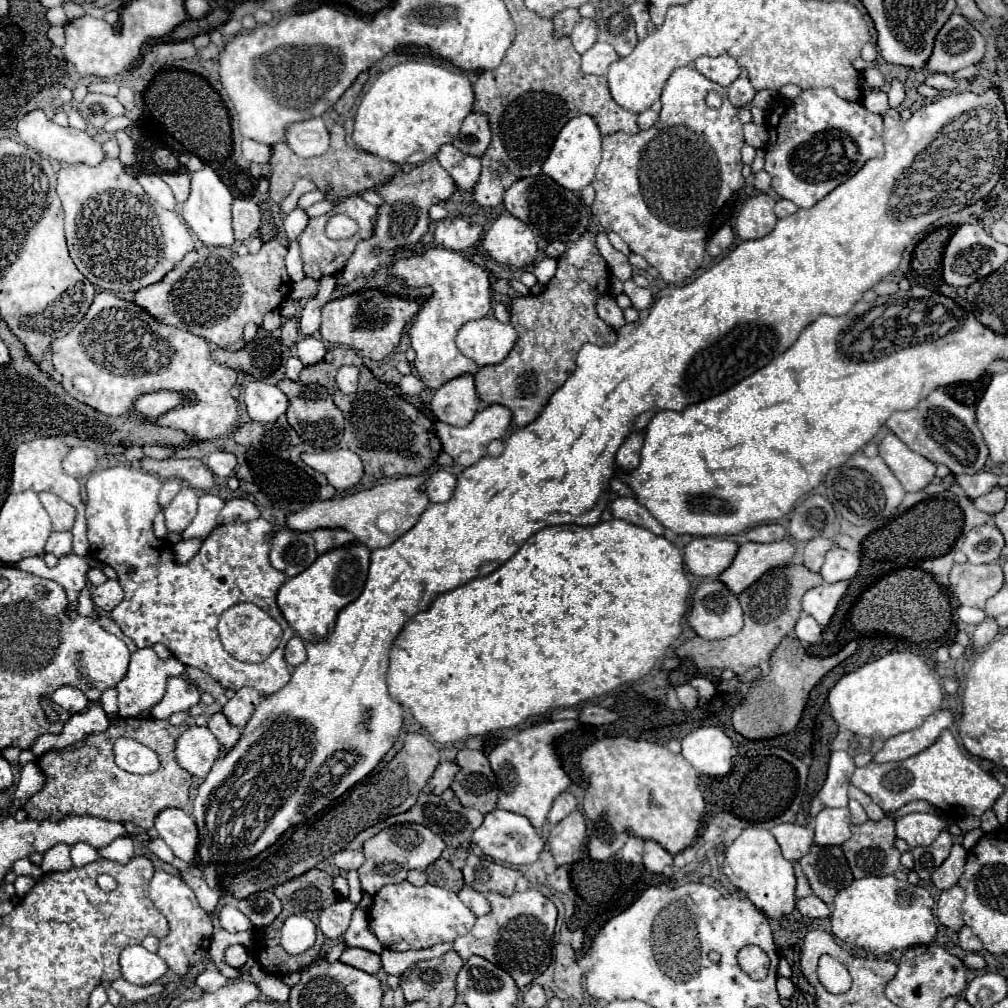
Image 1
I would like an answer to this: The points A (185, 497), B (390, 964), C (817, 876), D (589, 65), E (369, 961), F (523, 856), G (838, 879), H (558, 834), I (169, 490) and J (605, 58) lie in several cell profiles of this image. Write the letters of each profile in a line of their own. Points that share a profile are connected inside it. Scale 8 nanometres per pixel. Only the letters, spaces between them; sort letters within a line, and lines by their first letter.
A
B
C G
D J
E
F
H
I

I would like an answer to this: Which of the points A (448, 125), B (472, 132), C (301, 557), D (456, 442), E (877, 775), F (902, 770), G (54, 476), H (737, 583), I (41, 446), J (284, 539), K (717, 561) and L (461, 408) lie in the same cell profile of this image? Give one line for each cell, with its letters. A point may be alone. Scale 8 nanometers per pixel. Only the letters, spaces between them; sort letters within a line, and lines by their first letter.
A
B
C J
D
E F
G I
H
K
L

